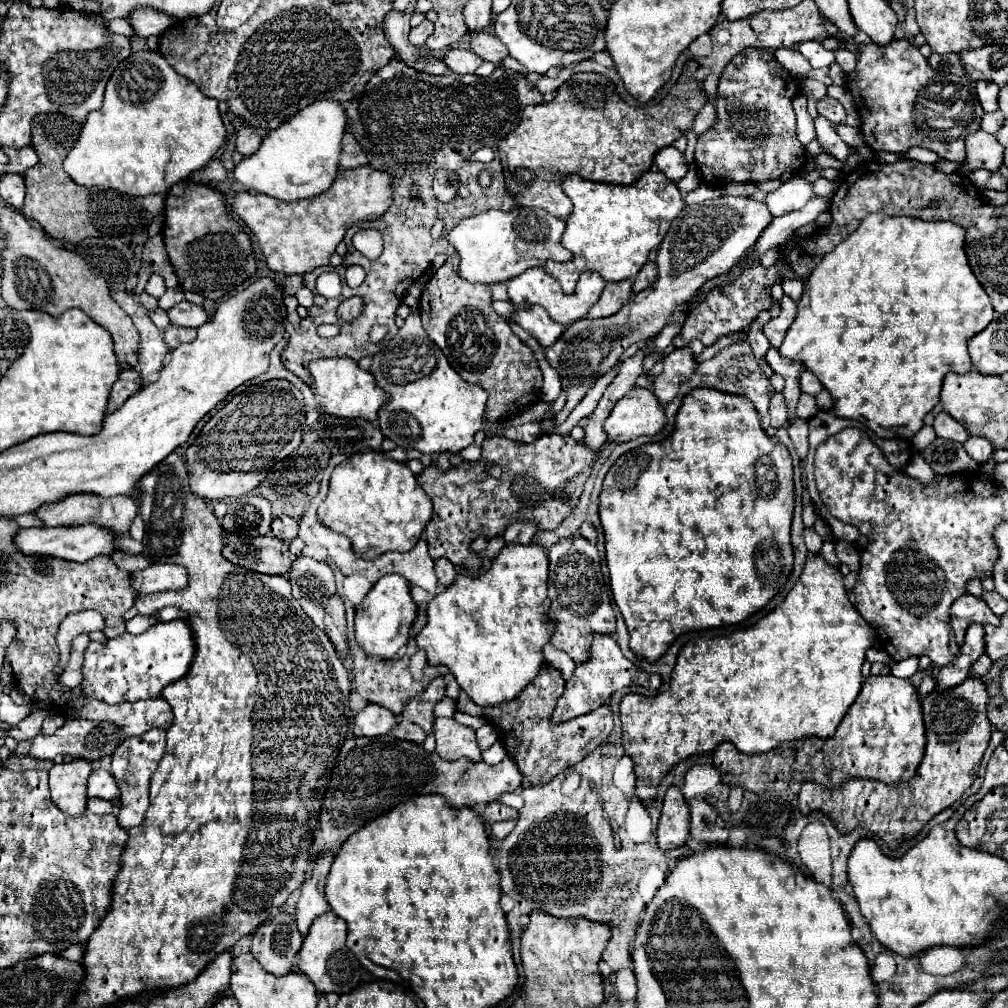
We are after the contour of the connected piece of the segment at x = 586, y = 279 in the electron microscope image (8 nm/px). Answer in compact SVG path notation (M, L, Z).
M528 269L524 271L522 275L510 279L508 283L508 295L510 295L510 301L516 305L516 307L532 307L532 305L542 305L552 319L556 319L556 323L562 323L562 325L572 325L574 321L582 319L586 315L586 311L598 301L606 281L598 275L598 273L592 273L592 271L584 271L578 279L578 287L576 287L576 293L572 295L566 295L562 289L560 289L560 283L548 275L544 269Z

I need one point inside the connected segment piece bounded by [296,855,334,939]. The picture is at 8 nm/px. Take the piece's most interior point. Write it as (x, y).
(311, 904)

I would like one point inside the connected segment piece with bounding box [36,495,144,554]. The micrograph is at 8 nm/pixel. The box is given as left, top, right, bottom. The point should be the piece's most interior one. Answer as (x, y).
(116, 513)

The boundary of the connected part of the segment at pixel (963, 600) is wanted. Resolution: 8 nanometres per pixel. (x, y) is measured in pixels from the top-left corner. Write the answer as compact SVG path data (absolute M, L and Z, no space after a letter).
M966 593L960 599L956 599L950 607L950 625L956 631L958 645L964 643L964 633L970 623L1000 625L1000 617L996 617L982 599Z

